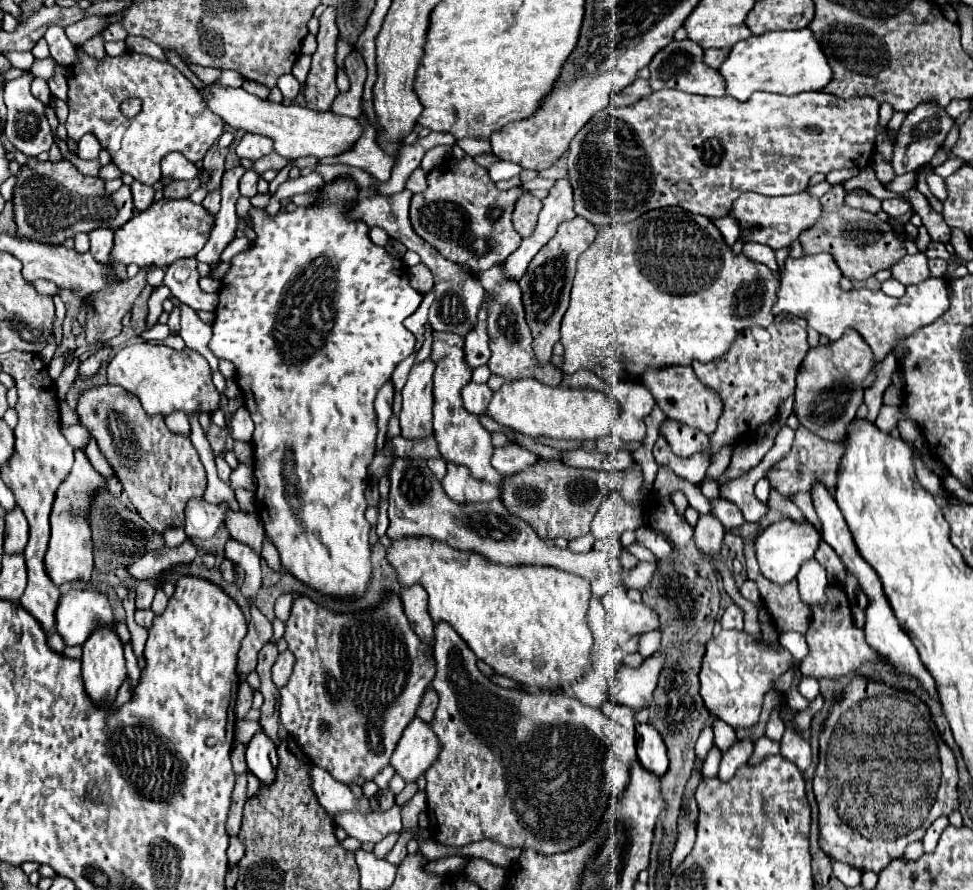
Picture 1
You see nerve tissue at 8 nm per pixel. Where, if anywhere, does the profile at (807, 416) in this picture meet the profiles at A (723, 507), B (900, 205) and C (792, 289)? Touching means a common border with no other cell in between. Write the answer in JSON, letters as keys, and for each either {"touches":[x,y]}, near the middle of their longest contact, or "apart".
{"A":"apart","B":"apart","C":{"touches":[862,338]}}

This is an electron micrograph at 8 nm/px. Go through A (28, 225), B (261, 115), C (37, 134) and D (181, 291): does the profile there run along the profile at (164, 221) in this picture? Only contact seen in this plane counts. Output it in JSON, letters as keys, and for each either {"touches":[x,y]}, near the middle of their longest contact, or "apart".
{"A":{"touches":[126,221]},"B":"apart","C":"apart","D":{"touches":[180,259]}}

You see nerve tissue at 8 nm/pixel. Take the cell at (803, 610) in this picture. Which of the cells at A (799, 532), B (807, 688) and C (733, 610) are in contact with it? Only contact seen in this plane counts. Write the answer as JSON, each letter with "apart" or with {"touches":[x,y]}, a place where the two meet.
{"A":{"touches":[762,572]},"B":"apart","C":"apart"}

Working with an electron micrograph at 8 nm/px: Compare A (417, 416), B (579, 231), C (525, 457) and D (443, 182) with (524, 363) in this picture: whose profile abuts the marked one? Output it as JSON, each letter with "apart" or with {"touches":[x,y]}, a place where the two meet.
{"A":"apart","B":{"touches":[529,328]},"C":"apart","D":{"touches":[489,268]}}

